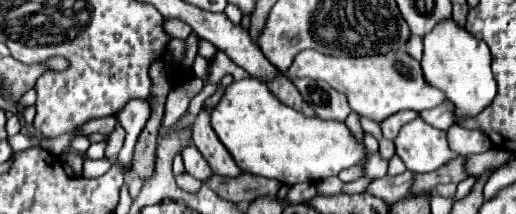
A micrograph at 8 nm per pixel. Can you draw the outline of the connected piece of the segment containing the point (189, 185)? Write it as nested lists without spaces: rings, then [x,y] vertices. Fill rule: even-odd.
[[[188,173],[180,175],[180,177],[176,179],[176,183],[178,183],[184,191],[190,191],[190,193],[196,193],[196,191],[202,187],[202,183],[200,183],[200,181],[194,181],[194,177],[188,177]]]

